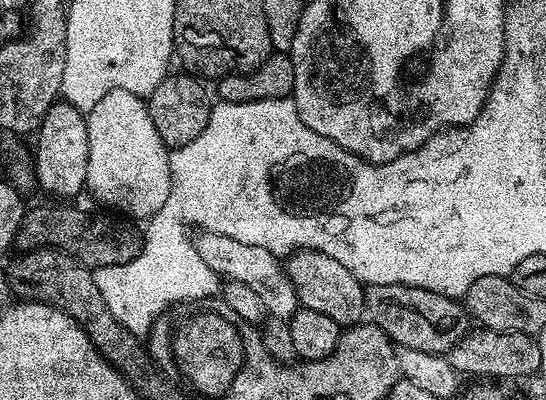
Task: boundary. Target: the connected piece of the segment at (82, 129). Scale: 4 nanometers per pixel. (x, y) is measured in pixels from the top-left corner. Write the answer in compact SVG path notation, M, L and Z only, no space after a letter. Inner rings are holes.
M57 101L46 113L46 117L40 123L40 128L34 132L36 139L36 159L34 158L34 179L37 184L41 183L52 195L57 195L57 200L68 201L71 195L85 190L87 181L87 161L89 160L89 138L87 136L87 121L85 112L79 111L74 105Z

